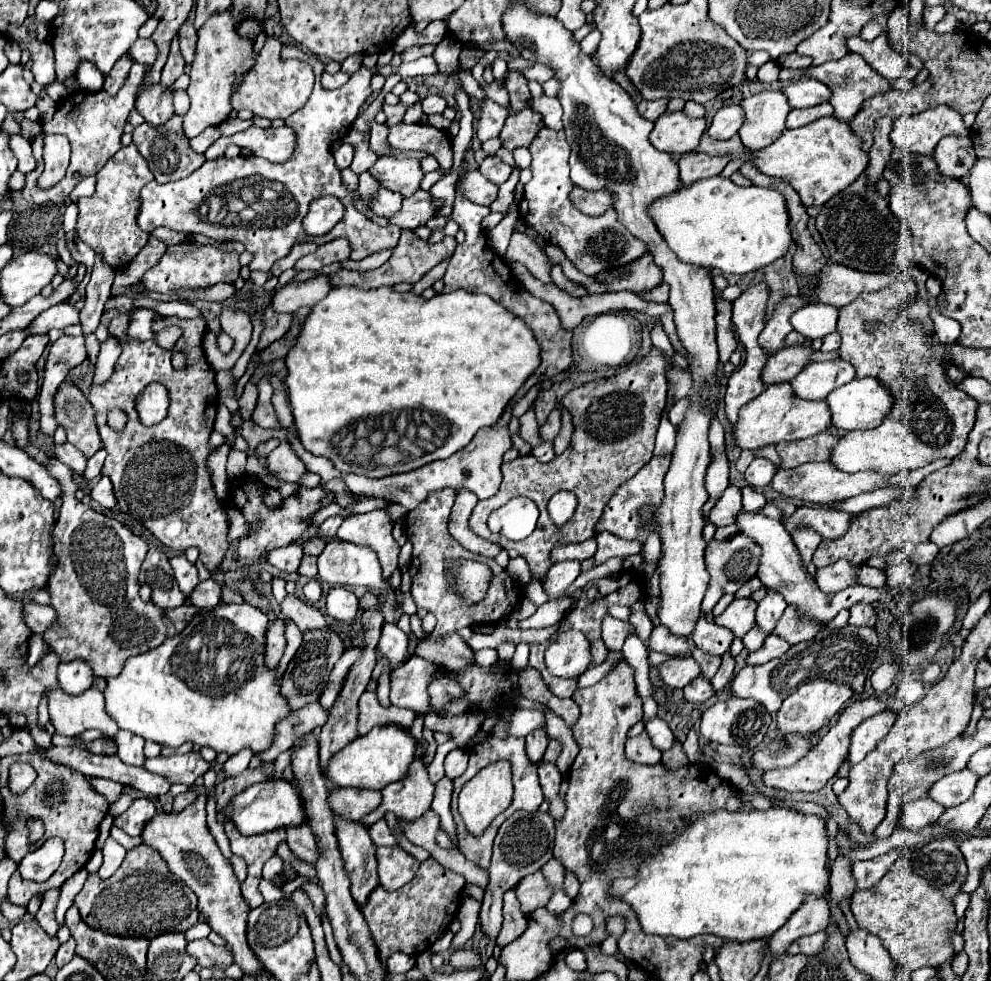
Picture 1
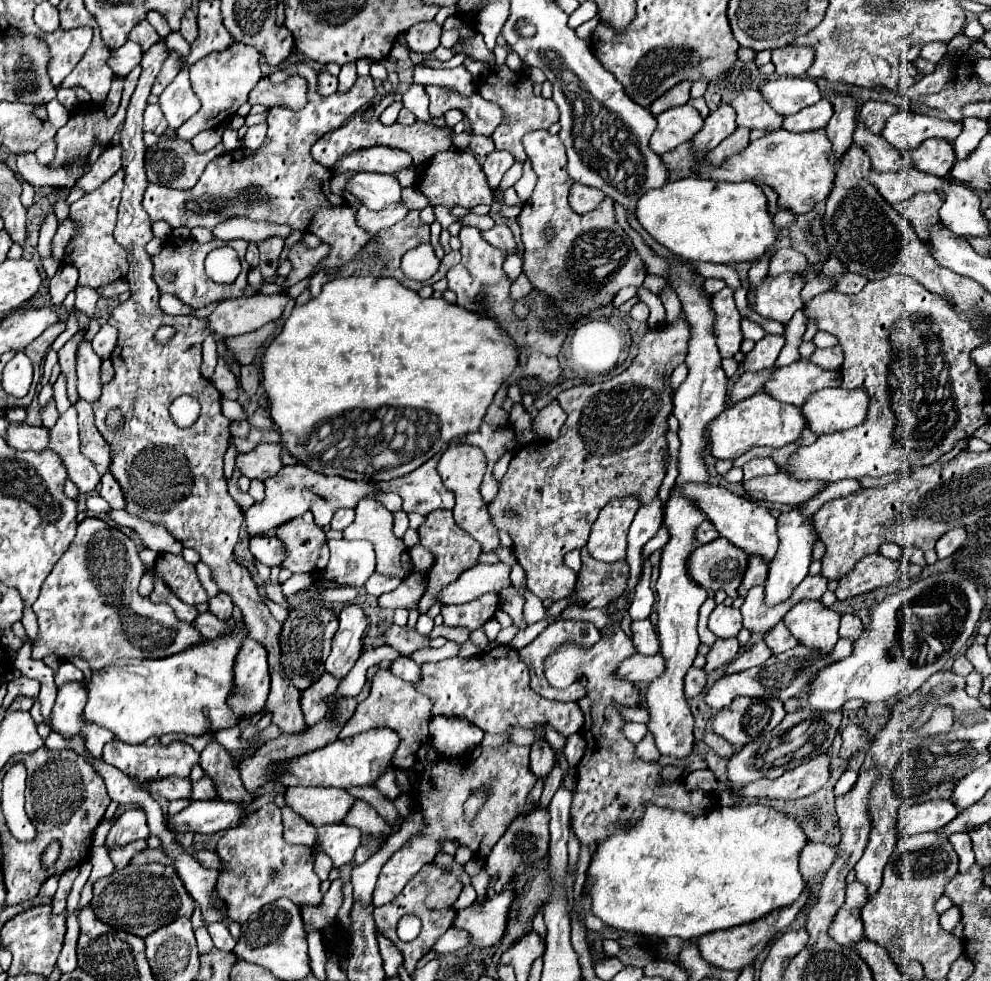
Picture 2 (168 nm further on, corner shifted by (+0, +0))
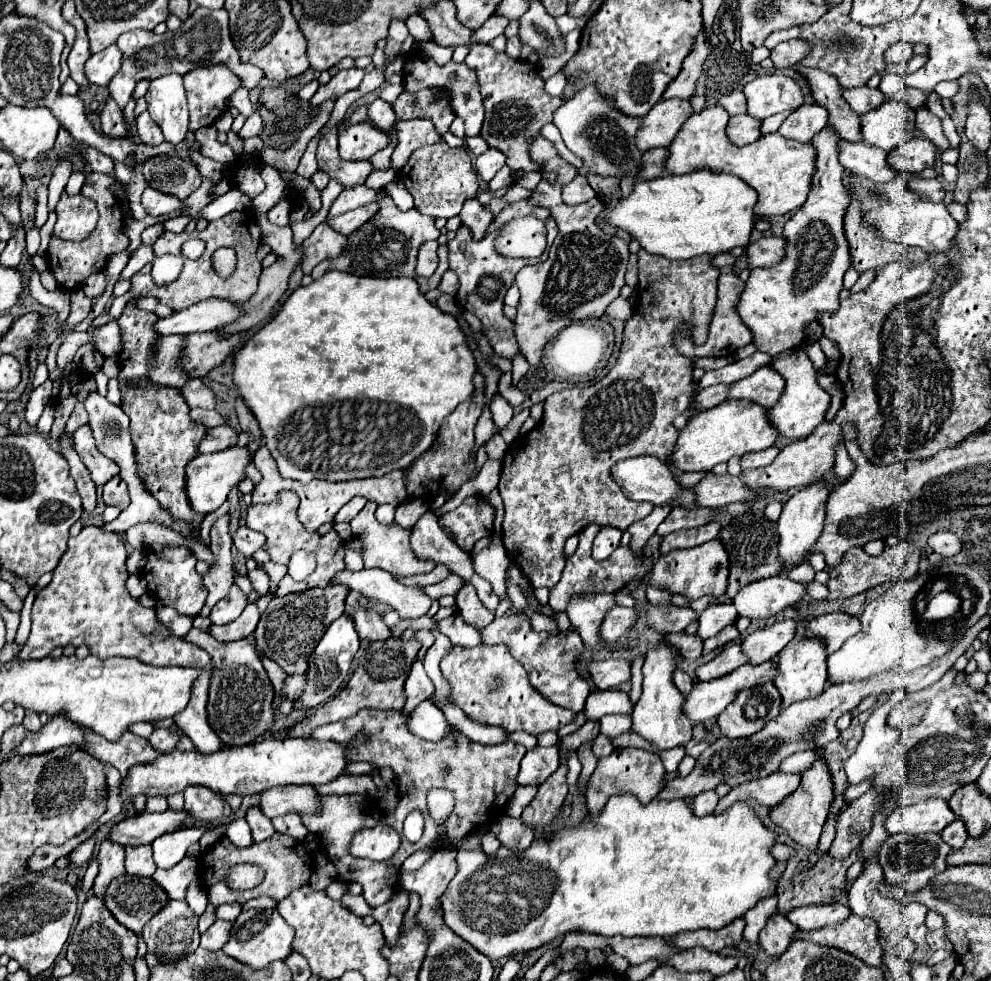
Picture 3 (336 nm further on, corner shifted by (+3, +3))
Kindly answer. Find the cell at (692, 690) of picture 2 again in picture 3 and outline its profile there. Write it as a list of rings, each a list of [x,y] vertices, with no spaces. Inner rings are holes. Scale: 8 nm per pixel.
[[[674,670],[672,680],[674,680],[674,686],[676,686],[682,694],[688,694],[690,688],[692,688],[692,684],[694,684],[692,678],[690,678],[686,672],[682,672],[682,670]]]

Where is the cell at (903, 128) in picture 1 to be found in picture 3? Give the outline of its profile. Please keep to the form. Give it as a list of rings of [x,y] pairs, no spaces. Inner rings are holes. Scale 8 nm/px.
[[[884,100],[882,106],[860,116],[862,140],[870,146],[878,146],[892,152],[896,146],[912,138],[914,110],[900,100]]]

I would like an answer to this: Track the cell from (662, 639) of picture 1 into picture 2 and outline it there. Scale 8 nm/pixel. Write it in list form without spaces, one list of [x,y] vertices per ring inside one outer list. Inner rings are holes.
[[[649,619],[633,621],[633,643],[641,655],[657,655],[659,653],[659,639]]]

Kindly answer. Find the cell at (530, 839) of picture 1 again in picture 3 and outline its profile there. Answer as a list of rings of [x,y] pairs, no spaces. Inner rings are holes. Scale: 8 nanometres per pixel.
[[[560,764],[558,770],[538,788],[534,802],[530,806],[526,806],[522,812],[522,820],[526,824],[532,824],[536,830],[540,830],[552,822],[552,818],[558,814],[558,810],[568,794],[566,774],[568,774],[568,768],[564,764]]]

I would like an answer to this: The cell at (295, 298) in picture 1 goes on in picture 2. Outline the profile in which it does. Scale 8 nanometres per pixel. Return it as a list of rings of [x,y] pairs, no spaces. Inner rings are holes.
[[[285,293],[225,299],[217,303],[217,309],[207,317],[207,325],[213,333],[223,337],[243,335],[277,321],[289,301]]]

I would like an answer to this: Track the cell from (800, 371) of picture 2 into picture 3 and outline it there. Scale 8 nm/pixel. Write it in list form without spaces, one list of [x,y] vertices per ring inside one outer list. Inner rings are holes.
[[[770,366],[758,368],[752,376],[730,384],[728,400],[748,400],[770,408],[778,402],[784,390],[784,378]]]

